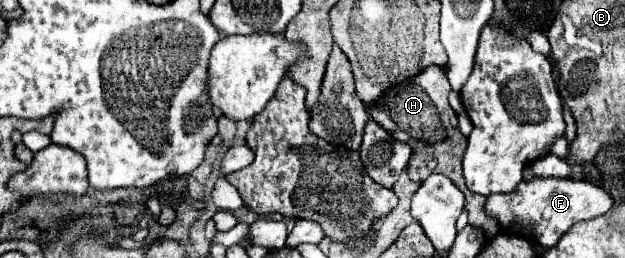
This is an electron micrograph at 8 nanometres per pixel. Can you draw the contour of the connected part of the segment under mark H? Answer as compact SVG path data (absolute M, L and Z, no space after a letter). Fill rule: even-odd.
M428 67L424 73L416 75L416 79L406 81L402 85L396 85L390 91L390 101L382 99L378 105L368 107L368 115L370 115L370 119L376 119L380 125L390 129L390 133L392 133L392 123L394 123L394 127L400 133L396 139L400 139L400 141L404 141L404 143L408 143L412 147L412 159L410 159L410 165L408 165L408 175L410 175L412 181L422 183L432 173L442 173L448 179L452 179L452 183L466 197L466 207L464 209L468 213L470 225L480 227L484 231L486 241L492 241L492 237L496 237L496 233L500 233L500 223L494 217L488 217L484 213L486 197L468 191L468 187L464 185L464 177L462 177L462 171L460 171L460 159L462 159L462 153L464 153L466 137L460 133L456 113L448 105L448 93L450 91L452 91L452 87L450 87L450 83L446 79L444 69L442 67ZM432 159L436 159L438 165L434 169L428 169L428 163Z

